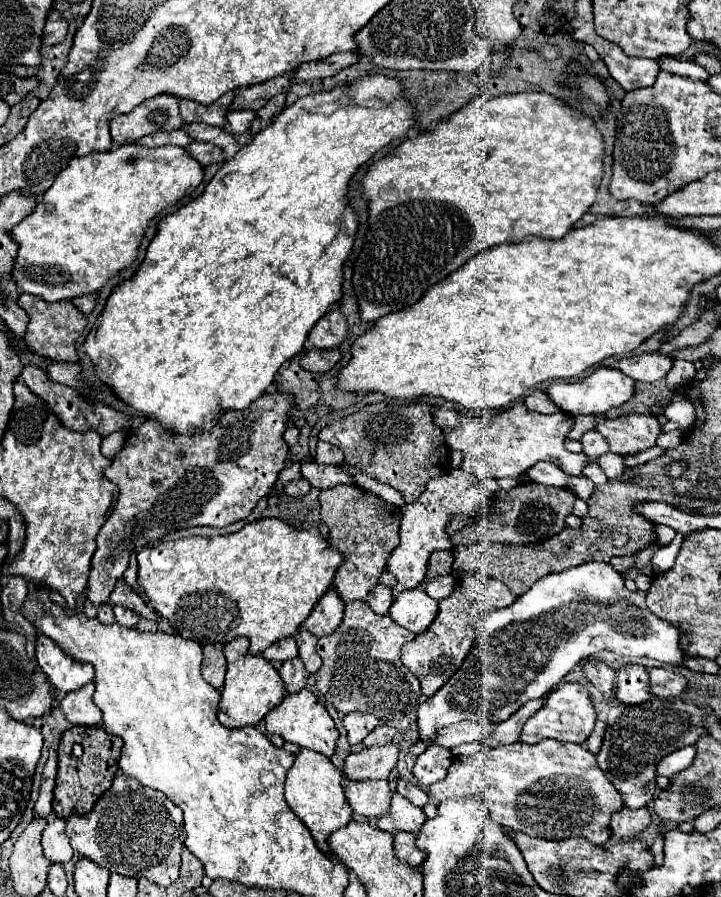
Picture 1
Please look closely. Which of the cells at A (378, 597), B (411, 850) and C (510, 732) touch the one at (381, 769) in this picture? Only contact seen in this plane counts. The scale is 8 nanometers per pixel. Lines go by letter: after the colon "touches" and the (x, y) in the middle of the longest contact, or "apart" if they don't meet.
A: apart
B: apart
C: apart

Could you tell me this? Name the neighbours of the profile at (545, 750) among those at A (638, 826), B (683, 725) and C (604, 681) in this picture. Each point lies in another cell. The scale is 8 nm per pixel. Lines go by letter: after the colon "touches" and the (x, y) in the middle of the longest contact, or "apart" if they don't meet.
A: touches (611, 817)
B: touches (609, 780)
C: apart

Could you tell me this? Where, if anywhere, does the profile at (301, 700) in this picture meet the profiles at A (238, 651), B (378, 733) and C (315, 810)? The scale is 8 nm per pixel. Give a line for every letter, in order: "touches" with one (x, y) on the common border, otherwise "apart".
A: touches (275, 707)
B: apart
C: touches (316, 751)

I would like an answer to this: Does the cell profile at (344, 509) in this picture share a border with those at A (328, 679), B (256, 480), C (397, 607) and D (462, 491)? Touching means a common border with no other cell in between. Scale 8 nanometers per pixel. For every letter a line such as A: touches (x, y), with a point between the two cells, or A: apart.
A: touches (354, 600)
B: apart
C: apart
D: touches (399, 539)

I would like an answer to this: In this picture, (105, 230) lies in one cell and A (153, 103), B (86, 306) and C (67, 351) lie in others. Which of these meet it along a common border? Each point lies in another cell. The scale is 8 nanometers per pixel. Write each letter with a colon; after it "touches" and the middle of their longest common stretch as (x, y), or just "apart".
A: touches (125, 143)
B: touches (83, 295)
C: touches (42, 298)

